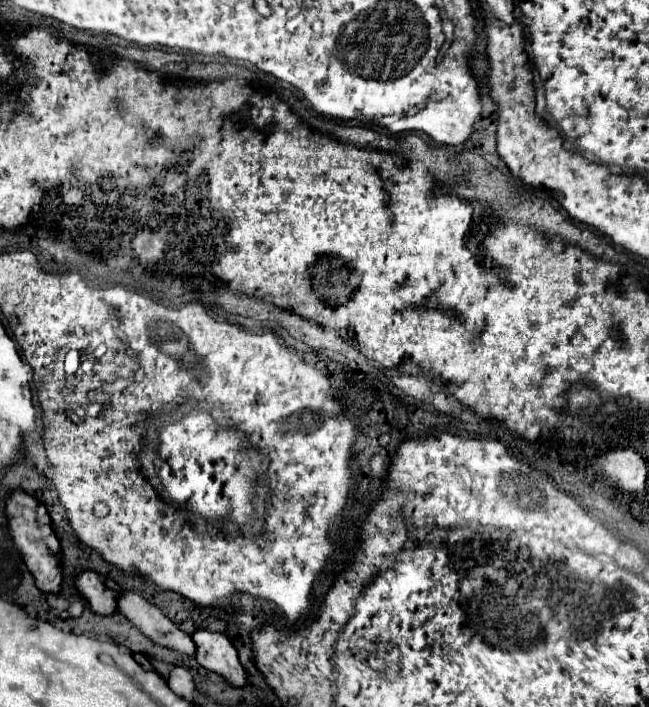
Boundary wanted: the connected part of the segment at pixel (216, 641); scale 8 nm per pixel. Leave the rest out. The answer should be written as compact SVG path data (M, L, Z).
M196 630L192 634L192 640L196 644L198 664L224 676L234 686L244 686L246 676L244 676L244 668L238 660L238 652L224 634Z

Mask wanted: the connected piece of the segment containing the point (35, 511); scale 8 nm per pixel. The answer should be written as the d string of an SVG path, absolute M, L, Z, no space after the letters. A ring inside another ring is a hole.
M14 490L6 498L6 516L8 516L10 538L16 546L16 550L22 554L24 564L32 572L32 576L36 580L36 586L42 592L58 592L60 590L60 580L62 580L60 570L58 570L60 542L50 528L50 516L48 516L44 504L40 504L36 498L32 498L30 494L26 494L22 490Z

